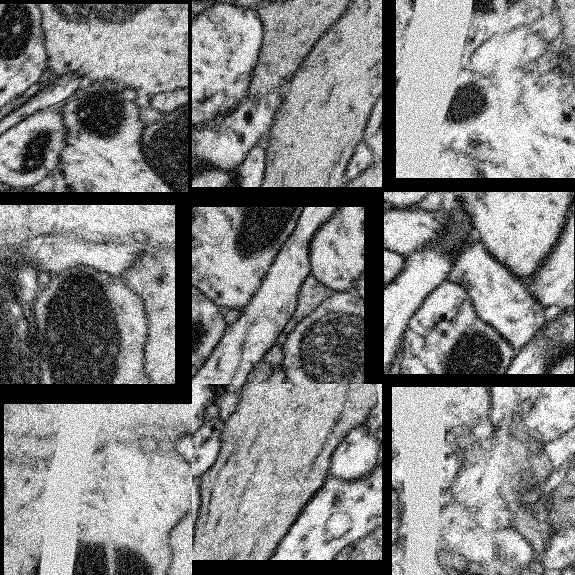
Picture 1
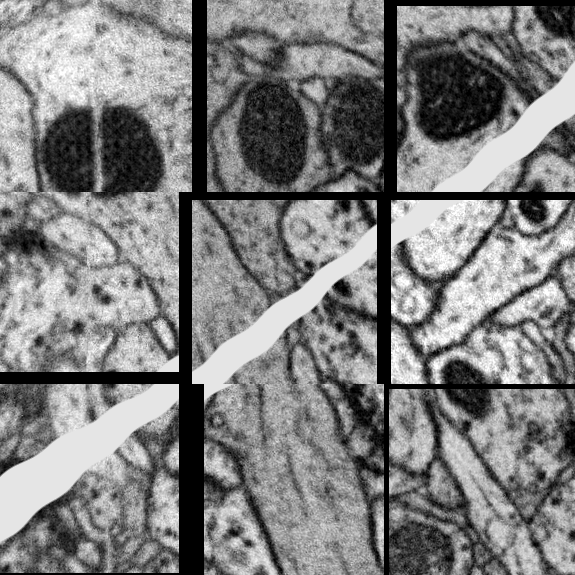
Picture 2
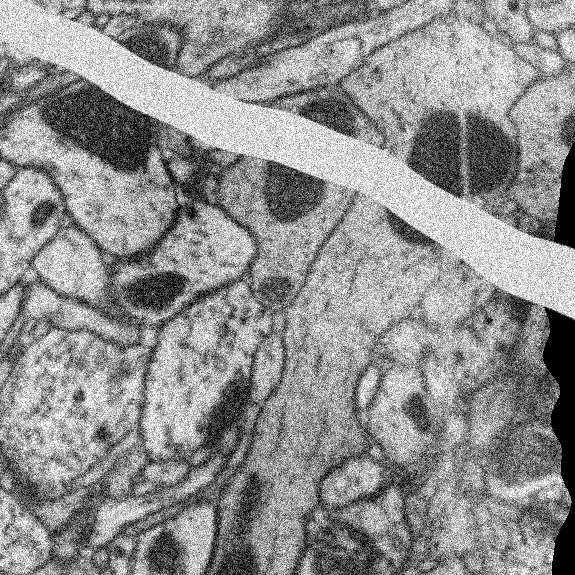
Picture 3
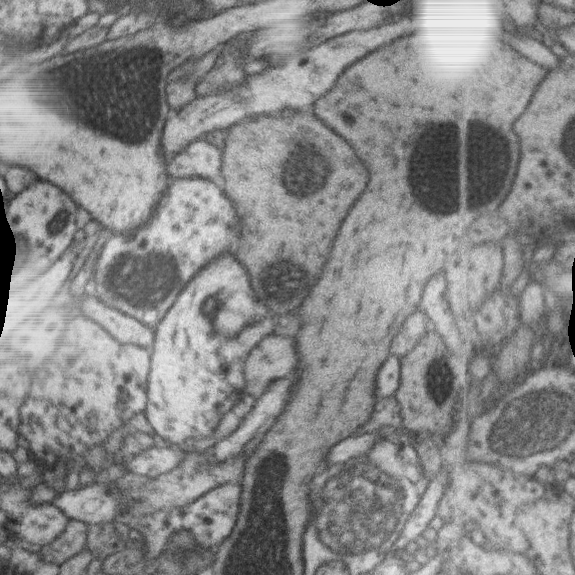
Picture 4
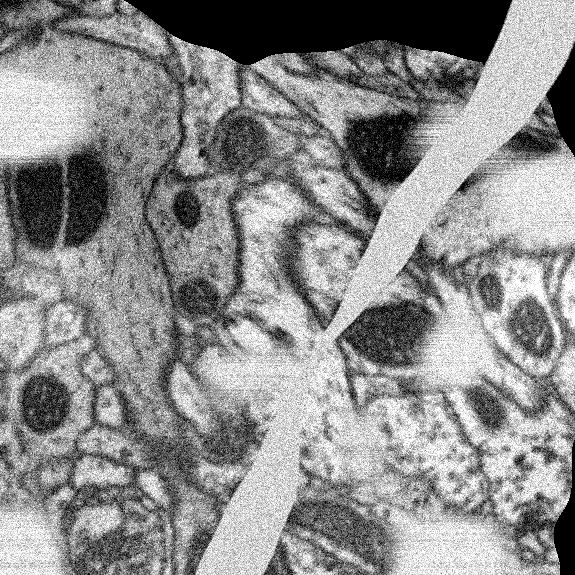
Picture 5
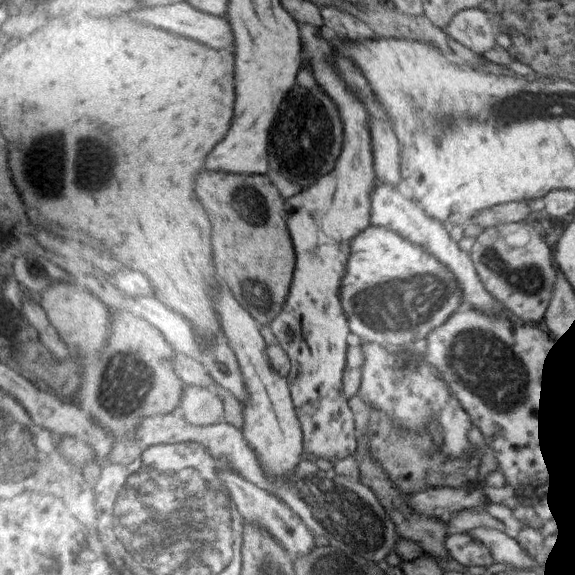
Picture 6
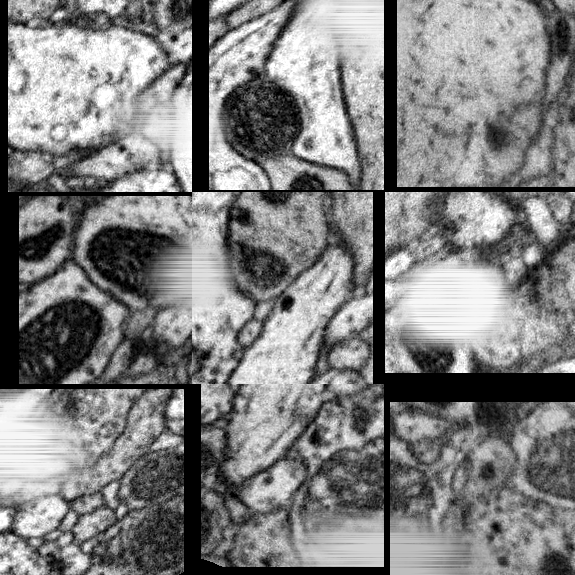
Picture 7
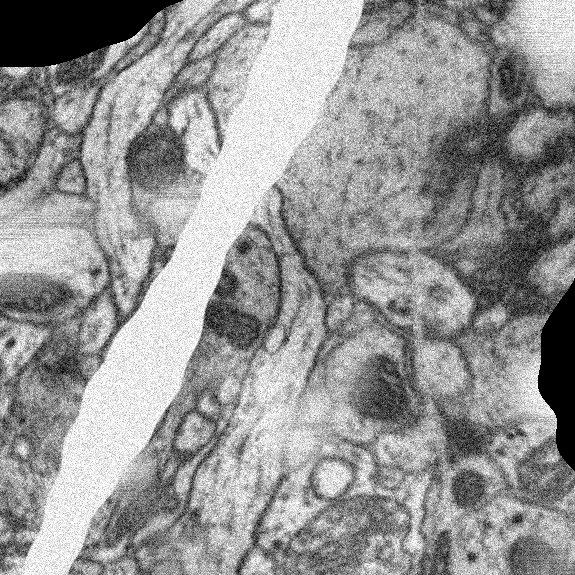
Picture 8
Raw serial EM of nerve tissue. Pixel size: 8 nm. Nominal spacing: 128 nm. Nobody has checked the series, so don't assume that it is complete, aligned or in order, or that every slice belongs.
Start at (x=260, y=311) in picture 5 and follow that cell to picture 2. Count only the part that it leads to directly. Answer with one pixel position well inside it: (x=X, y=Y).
(x=367, y=379)

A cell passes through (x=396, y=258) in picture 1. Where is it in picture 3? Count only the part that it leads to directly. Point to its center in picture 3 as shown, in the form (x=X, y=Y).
(x=40, y=301)

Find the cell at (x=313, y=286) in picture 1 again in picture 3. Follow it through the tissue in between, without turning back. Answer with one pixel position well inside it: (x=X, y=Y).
(x=120, y=482)

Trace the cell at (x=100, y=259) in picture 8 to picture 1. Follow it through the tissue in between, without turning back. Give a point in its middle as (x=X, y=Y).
(x=214, y=70)

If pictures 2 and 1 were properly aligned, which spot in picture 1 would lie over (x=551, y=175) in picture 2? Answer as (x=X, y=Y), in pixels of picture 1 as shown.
(x=19, y=146)

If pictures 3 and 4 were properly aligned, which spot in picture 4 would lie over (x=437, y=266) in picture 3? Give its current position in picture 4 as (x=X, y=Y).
(x=454, y=239)

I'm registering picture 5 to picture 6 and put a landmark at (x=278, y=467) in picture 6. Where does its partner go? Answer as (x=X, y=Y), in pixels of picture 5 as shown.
(x=222, y=470)

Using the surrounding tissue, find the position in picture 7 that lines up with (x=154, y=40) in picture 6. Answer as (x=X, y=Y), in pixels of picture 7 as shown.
(x=417, y=8)

